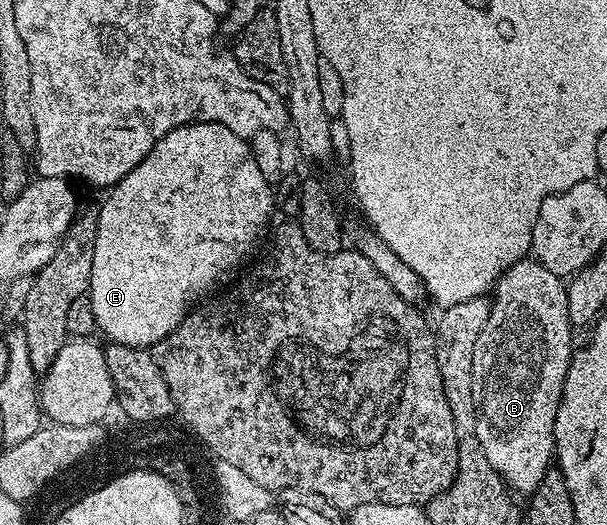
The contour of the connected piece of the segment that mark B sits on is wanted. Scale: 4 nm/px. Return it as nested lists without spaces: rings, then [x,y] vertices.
[[[524,259],[505,270],[493,286],[489,319],[477,335],[471,360],[471,386],[475,396],[475,430],[485,459],[516,494],[529,495],[552,468],[555,456],[555,416],[563,380],[571,362],[573,326],[567,314],[567,285],[534,259]]]

